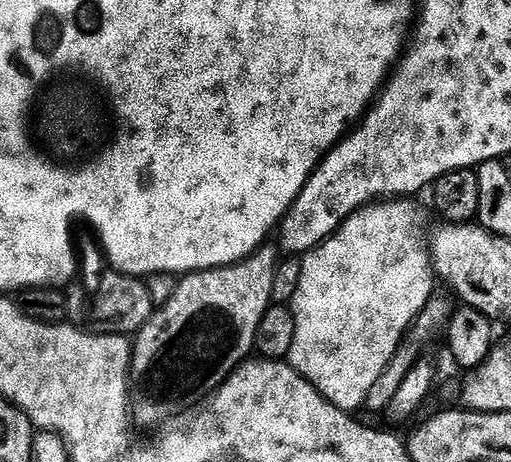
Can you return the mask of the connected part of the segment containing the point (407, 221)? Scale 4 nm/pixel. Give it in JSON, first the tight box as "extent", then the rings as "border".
{"extent":[289,198,437,410],"border":[[[387,198],[382,202],[372,202],[365,208],[359,209],[342,224],[338,230],[323,244],[318,244],[314,250],[302,257],[303,265],[299,268],[299,281],[295,284],[295,293],[291,296],[289,311],[295,320],[295,337],[293,346],[289,353],[289,361],[301,375],[311,381],[321,395],[323,395],[333,406],[344,410],[362,409],[367,403],[374,383],[381,378],[381,374],[391,364],[391,360],[401,348],[409,329],[416,323],[425,306],[436,295],[437,277],[434,268],[431,267],[431,254],[429,251],[429,223],[423,217],[421,209],[415,205],[416,201],[411,198]]]}

